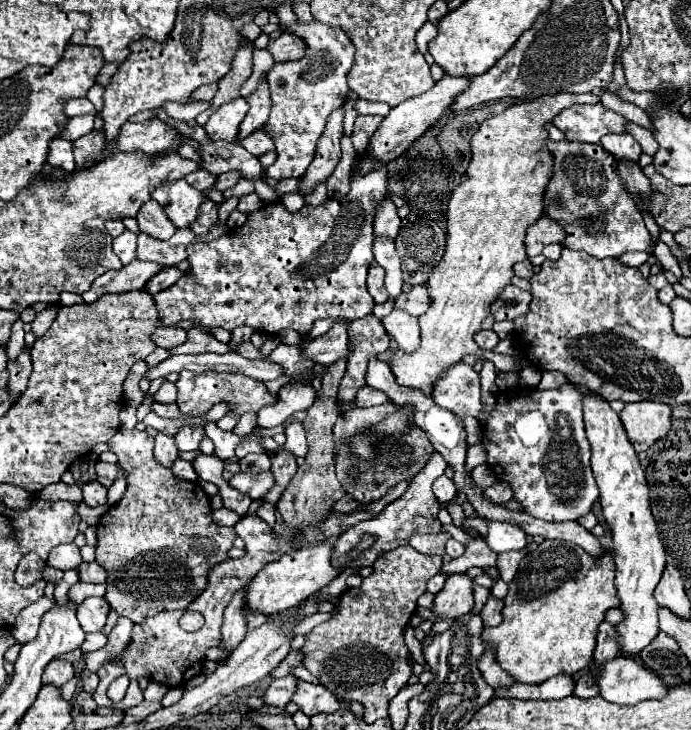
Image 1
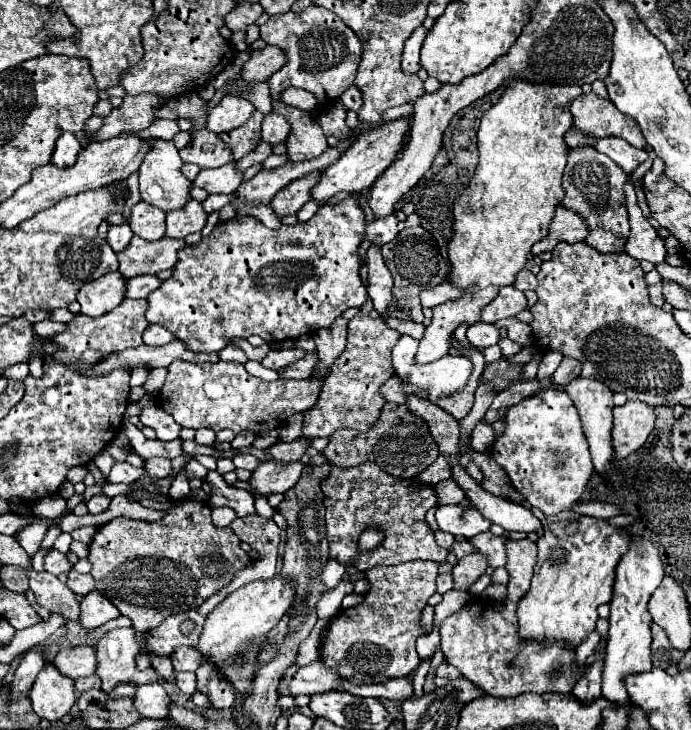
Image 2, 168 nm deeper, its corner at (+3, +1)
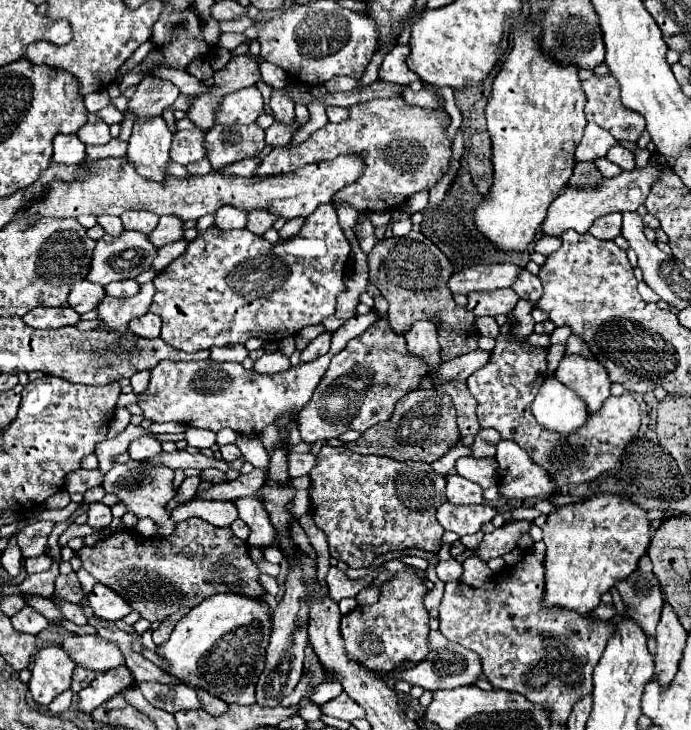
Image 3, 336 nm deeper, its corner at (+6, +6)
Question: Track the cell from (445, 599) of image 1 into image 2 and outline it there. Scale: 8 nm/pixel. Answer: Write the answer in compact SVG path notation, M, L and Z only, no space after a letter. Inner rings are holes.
M470 554L458 560L458 564L452 568L452 578L454 578L454 590L468 592L476 580L486 572L488 564L482 554Z

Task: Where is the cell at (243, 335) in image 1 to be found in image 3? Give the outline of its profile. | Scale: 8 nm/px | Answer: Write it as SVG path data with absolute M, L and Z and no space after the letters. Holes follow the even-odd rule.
M225 345L225 347L211 347L211 357L215 361L243 361L249 355L245 345Z

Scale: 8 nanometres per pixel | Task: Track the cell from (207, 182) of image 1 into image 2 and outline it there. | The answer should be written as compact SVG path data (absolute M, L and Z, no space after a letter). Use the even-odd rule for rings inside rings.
M226 164L214 170L200 170L194 180L194 186L204 188L208 194L232 194L242 182L242 174L234 164Z

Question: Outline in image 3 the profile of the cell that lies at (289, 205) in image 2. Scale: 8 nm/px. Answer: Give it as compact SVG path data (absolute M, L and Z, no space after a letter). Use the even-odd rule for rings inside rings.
M253 211L247 215L247 229L255 235L263 235L269 227L273 227L275 223L275 215L271 215L269 211Z

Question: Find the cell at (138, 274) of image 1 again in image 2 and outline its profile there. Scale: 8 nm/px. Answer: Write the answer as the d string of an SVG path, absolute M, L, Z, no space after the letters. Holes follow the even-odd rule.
M120 272L106 274L98 280L90 280L78 292L78 302L82 306L82 314L86 316L102 316L116 308L126 296L126 278Z

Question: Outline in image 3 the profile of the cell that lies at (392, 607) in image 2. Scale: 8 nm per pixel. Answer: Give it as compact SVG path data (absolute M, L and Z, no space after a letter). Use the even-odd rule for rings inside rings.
M397 573L391 581L381 585L381 597L375 605L371 607L355 607L347 615L343 615L341 621L341 635L347 645L347 655L359 663L363 663L371 671L379 673L393 673L403 669L407 663L417 665L419 659L425 659L429 649L429 613L423 607L423 595L425 595L423 579L413 575L413 573Z

